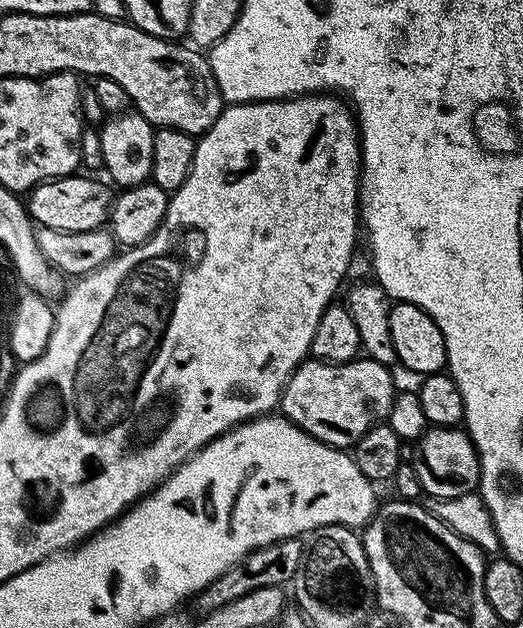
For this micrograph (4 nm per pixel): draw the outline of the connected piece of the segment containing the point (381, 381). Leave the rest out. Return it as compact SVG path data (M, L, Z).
M357 358L345 364L328 364L325 360L305 359L304 363L292 371L292 377L280 395L279 411L291 424L297 424L306 434L331 448L355 449L356 443L376 424L385 423L392 409L398 385L392 381L393 369L382 362L367 358Z

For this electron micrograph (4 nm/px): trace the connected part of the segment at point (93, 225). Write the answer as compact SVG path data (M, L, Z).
M73 174L36 185L26 196L29 219L39 227L62 230L66 233L78 233L103 227L108 221L114 192L105 181L102 183L92 178L95 177Z

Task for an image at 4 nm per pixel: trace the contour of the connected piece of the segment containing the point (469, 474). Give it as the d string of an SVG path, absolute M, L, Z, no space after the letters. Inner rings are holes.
M429 427L415 443L412 465L427 497L450 500L473 493L480 482L480 459L468 434L460 428Z

